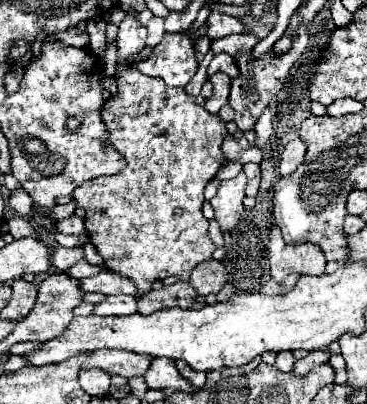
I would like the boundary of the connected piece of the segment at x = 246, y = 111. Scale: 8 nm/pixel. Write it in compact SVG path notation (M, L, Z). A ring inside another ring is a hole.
M299 27L297 31L291 33L291 49L287 53L275 53L275 49L269 49L265 55L261 57L253 57L251 51L241 49L235 55L235 65L239 67L239 77L235 77L231 81L231 95L229 95L229 105L235 111L235 123L241 131L249 131L253 129L253 125L257 123L257 119L261 117L263 109L269 105L269 101L283 89L283 85L287 83L289 71L291 67L299 61L301 53L307 47L309 41L309 29L307 27Z

